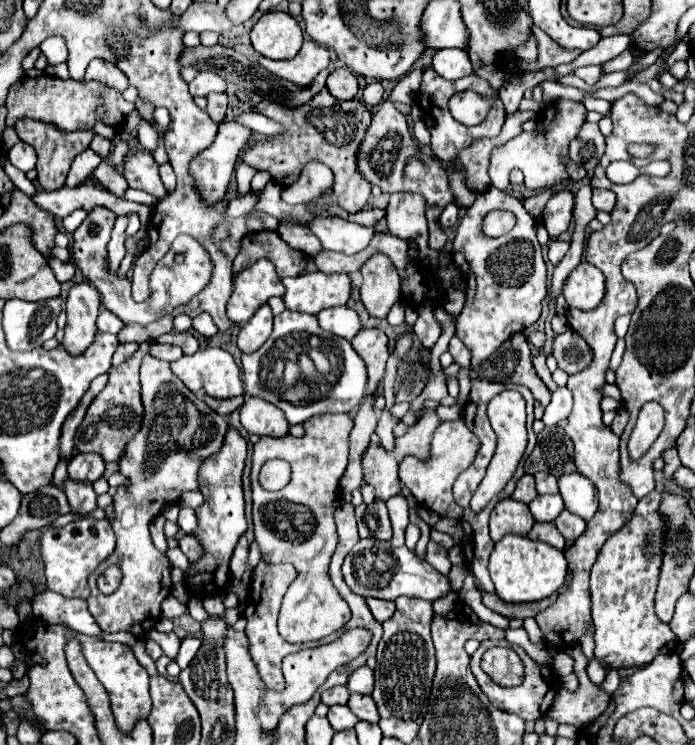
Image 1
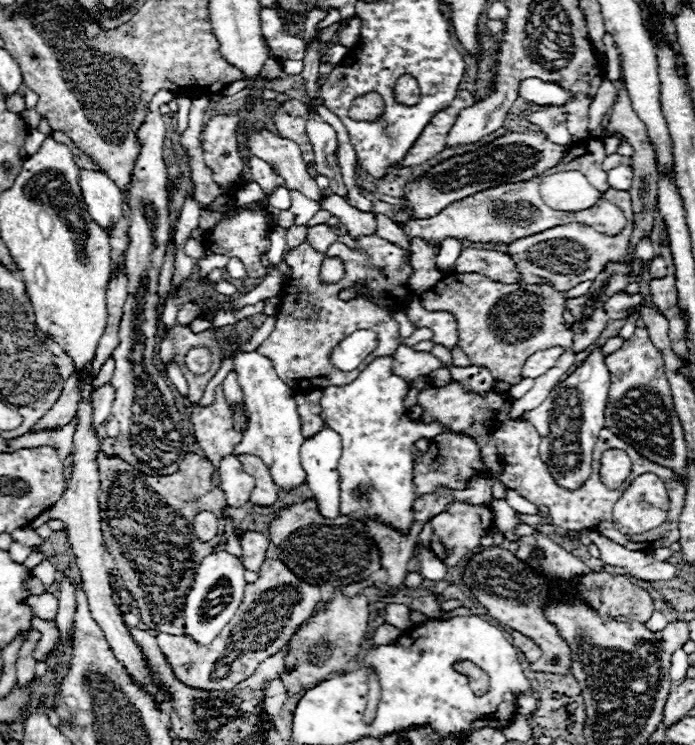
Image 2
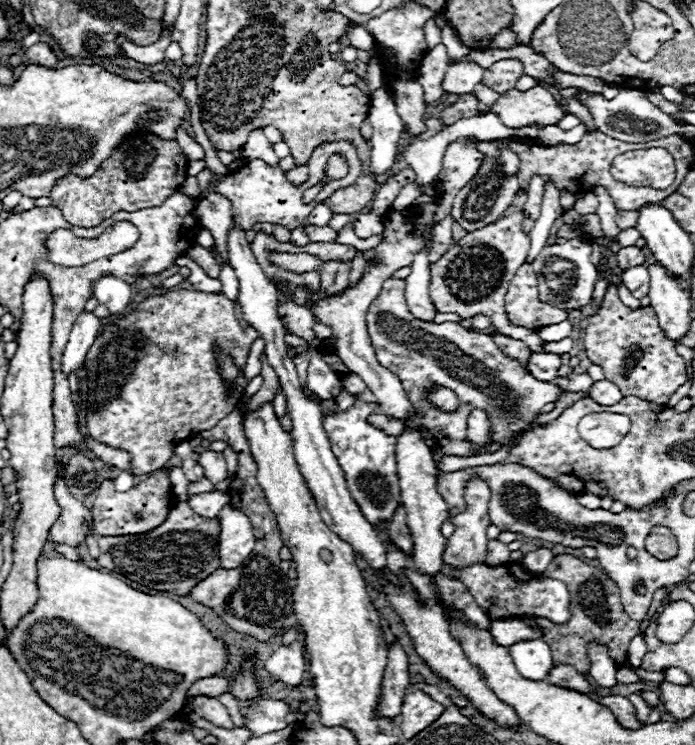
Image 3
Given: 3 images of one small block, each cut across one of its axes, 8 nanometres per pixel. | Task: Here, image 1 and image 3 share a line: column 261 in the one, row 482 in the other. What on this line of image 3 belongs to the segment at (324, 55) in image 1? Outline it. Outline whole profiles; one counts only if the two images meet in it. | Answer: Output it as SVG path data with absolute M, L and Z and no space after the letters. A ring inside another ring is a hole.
M60 478L54 490L54 498L62 508L62 516L52 524L50 528L50 540L52 542L64 542L70 546L78 546L90 524L92 524L92 514L86 510L86 506L80 500L74 500L72 494L68 492L68 486L64 484L64 480Z

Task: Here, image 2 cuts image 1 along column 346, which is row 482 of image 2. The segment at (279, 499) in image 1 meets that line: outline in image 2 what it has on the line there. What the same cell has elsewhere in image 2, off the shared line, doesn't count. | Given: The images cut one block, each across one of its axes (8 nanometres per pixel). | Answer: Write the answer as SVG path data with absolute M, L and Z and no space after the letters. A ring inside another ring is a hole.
M440 434L430 440L430 450L414 460L414 486L416 494L428 494L436 486L448 486L448 488L464 488L464 480L476 476L482 472L482 462L478 460L478 444L470 440L468 436L456 436L456 434ZM606 450L600 464L602 464L602 468L600 468L602 482L608 488L618 488L632 470L632 462L630 462L628 454L622 450Z

